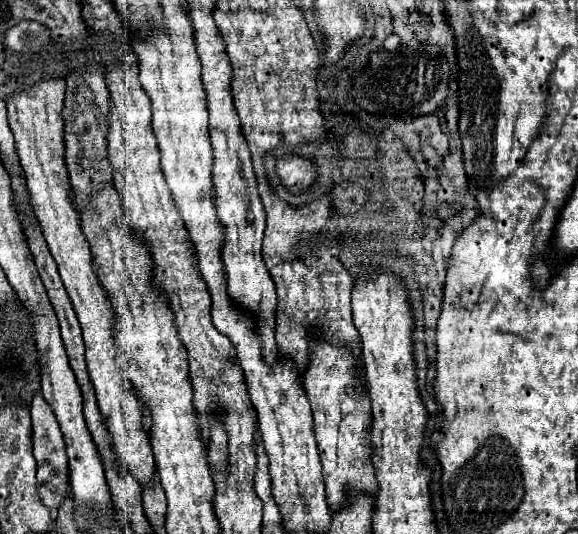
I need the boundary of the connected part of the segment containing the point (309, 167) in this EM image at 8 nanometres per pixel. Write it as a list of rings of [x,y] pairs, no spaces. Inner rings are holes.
[[[295,154],[281,156],[275,164],[275,172],[285,182],[285,188],[293,194],[301,194],[317,178],[317,166],[309,158]]]

